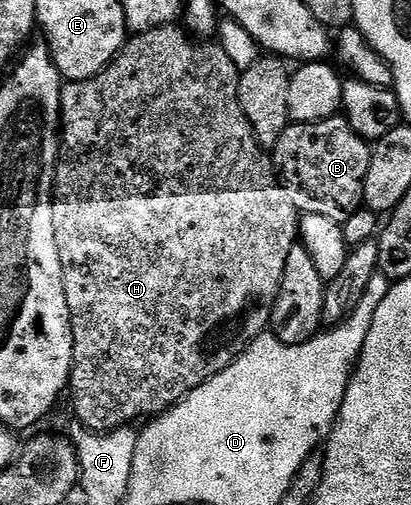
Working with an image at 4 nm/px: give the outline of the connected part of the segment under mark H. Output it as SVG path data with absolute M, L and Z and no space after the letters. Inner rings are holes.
M173 23L148 32L134 33L115 55L115 61L101 70L101 74L63 85L61 143L53 193L53 230L57 238L57 254L61 254L65 302L69 302L73 330L69 397L78 423L92 432L112 432L115 428L134 425L134 420L146 421L162 416L170 405L184 400L193 389L228 368L258 336L268 331L275 296L285 274L285 261L289 258L289 250L293 250L299 240L301 213L293 206L283 187L274 159L255 137L249 118L245 118L245 110L241 110L241 102L237 98L240 71L233 58L225 54L222 44L196 42L186 27Z

